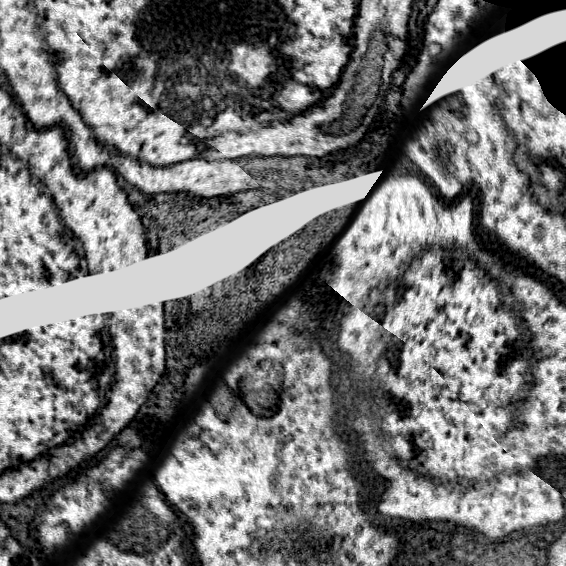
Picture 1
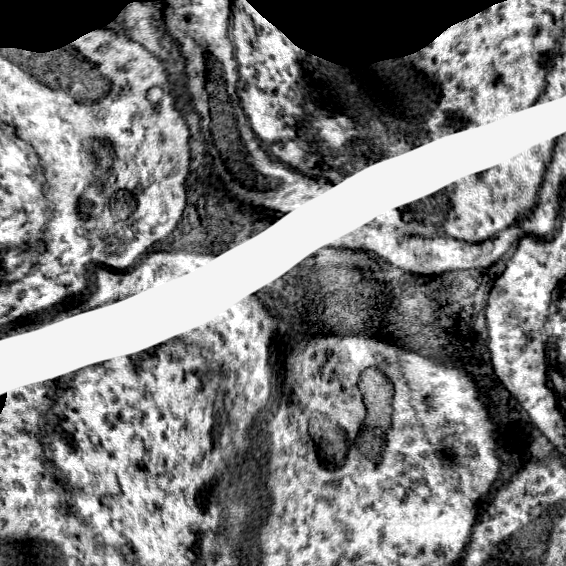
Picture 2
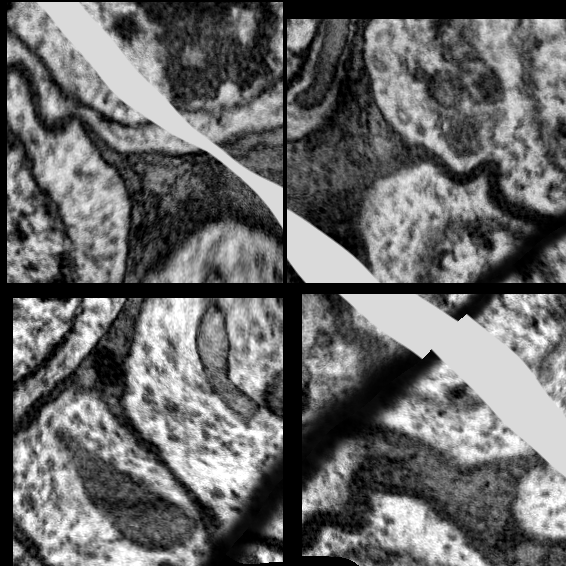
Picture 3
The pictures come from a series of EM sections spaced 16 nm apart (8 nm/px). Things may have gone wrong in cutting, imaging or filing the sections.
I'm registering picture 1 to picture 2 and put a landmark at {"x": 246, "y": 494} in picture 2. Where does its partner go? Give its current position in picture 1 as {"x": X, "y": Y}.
{"x": 359, "y": 411}

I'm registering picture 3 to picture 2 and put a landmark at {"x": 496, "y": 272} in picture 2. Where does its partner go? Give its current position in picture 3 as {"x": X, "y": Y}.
{"x": 112, "y": 160}

